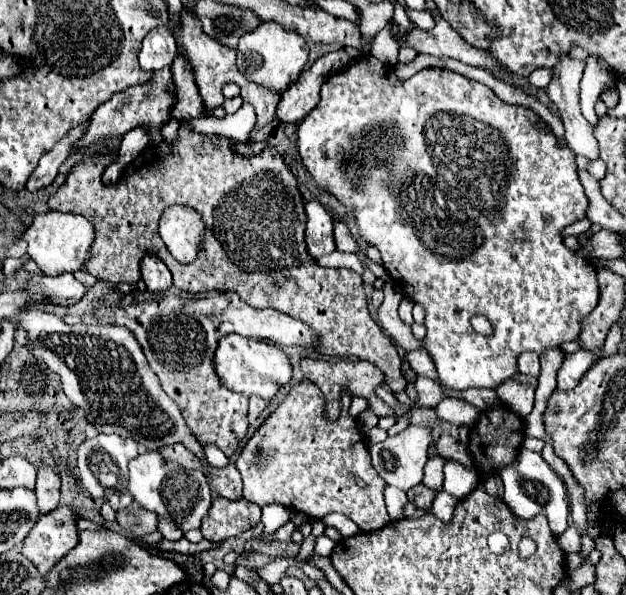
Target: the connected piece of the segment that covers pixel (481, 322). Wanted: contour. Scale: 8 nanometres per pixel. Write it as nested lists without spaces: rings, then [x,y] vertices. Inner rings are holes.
[[[476,315],[471,318],[471,324],[474,330],[479,334],[486,334],[490,336],[492,334],[492,324],[488,322],[488,318],[482,315]]]

